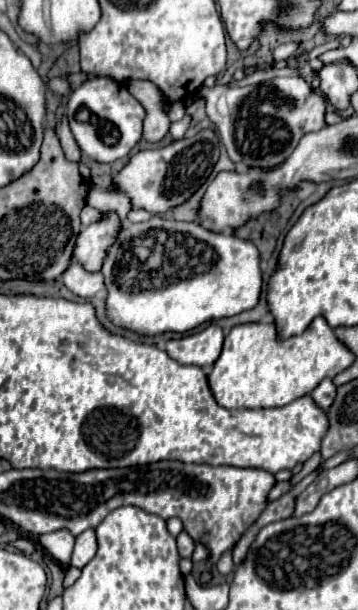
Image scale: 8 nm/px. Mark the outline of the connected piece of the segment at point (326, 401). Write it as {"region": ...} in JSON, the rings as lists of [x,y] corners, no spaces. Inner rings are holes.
{"region":[[[324,379],[324,381],[310,393],[310,397],[314,399],[314,403],[316,403],[320,409],[324,409],[324,411],[326,411],[326,407],[330,407],[334,395],[336,395],[336,385],[332,383],[332,379]]]}

